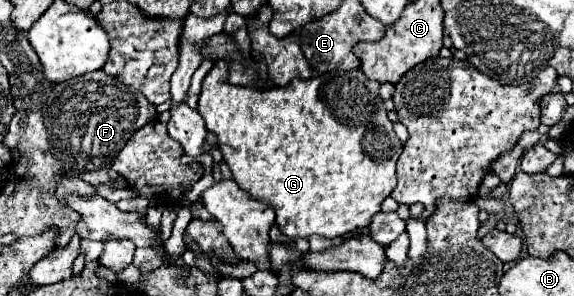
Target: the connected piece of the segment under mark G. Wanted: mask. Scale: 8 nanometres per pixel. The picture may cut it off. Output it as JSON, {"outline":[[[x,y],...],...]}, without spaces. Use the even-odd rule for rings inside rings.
{"outline":[[[219,59],[215,61],[213,69],[207,73],[205,81],[203,81],[203,89],[201,89],[201,97],[199,97],[199,107],[197,111],[201,113],[201,117],[205,119],[205,125],[209,131],[217,133],[217,145],[223,153],[223,159],[227,161],[233,179],[237,181],[237,185],[247,191],[253,199],[267,203],[273,211],[275,211],[275,223],[279,225],[279,229],[287,235],[287,237],[309,237],[309,235],[321,235],[327,239],[333,237],[343,237],[355,229],[365,229],[367,223],[371,221],[371,217],[381,209],[381,201],[385,197],[391,195],[393,187],[397,185],[397,177],[395,177],[395,163],[397,157],[401,155],[401,141],[393,131],[393,125],[387,117],[387,111],[383,107],[383,99],[379,97],[379,83],[371,81],[363,75],[361,69],[353,69],[353,71],[331,71],[331,73],[323,73],[305,81],[297,81],[293,79],[287,87],[279,87],[279,89],[253,89],[253,87],[239,87],[239,85],[231,85],[229,81],[229,61]]]}

